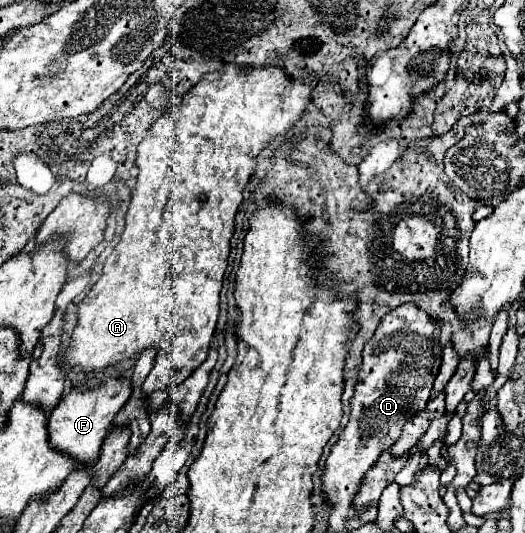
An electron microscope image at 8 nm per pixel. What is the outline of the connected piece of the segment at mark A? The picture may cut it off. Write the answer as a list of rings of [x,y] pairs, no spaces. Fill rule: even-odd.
[[[274,64],[274,66],[266,66],[262,70],[254,70],[254,72],[242,72],[242,70],[234,70],[234,66],[226,66],[222,68],[222,72],[214,72],[214,74],[206,74],[186,96],[184,102],[180,106],[172,106],[168,108],[168,112],[164,112],[146,132],[144,140],[138,144],[138,154],[136,154],[136,168],[138,168],[138,176],[136,176],[136,186],[132,190],[132,198],[130,198],[130,206],[126,212],[126,228],[120,236],[118,246],[112,250],[112,254],[106,258],[104,264],[104,272],[100,276],[100,280],[90,288],[90,292],[78,302],[78,324],[72,332],[70,338],[70,346],[64,354],[64,368],[78,368],[82,372],[102,372],[108,366],[116,366],[128,358],[138,356],[140,352],[144,352],[146,348],[156,348],[156,362],[152,372],[146,378],[146,388],[144,388],[144,398],[150,398],[152,392],[156,390],[164,390],[168,386],[177,386],[182,383],[208,356],[210,350],[210,342],[214,336],[214,328],[216,328],[216,320],[218,320],[218,296],[222,290],[222,280],[224,280],[224,272],[228,266],[228,254],[230,254],[230,238],[234,234],[234,216],[244,200],[244,190],[254,174],[254,168],[258,166],[258,156],[264,148],[268,148],[268,144],[276,138],[286,134],[298,120],[302,120],[302,114],[306,110],[306,104],[310,102],[310,88],[302,82],[296,82],[292,78],[288,78],[282,72],[282,64]]]

